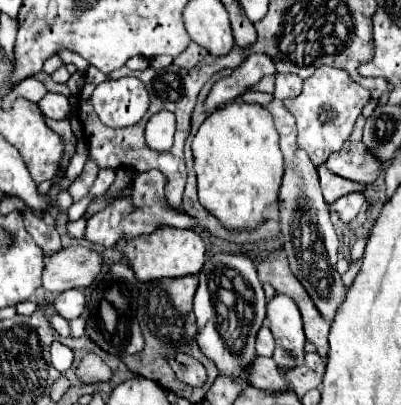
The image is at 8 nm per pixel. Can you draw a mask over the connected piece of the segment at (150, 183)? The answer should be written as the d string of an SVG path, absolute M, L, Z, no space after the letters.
M157 171L139 173L133 181L133 189L131 189L129 197L113 201L111 205L107 205L105 209L101 209L99 213L95 213L89 219L85 239L107 249L107 247L113 247L117 241L121 241L123 237L147 235L147 233L153 233L157 227L167 227L167 225L179 227L179 229L195 227L197 225L195 219L191 219L189 215L183 215L183 213L173 213L173 209L169 209L169 205L165 205L163 187L165 187L165 177L161 177L161 173L157 173Z

